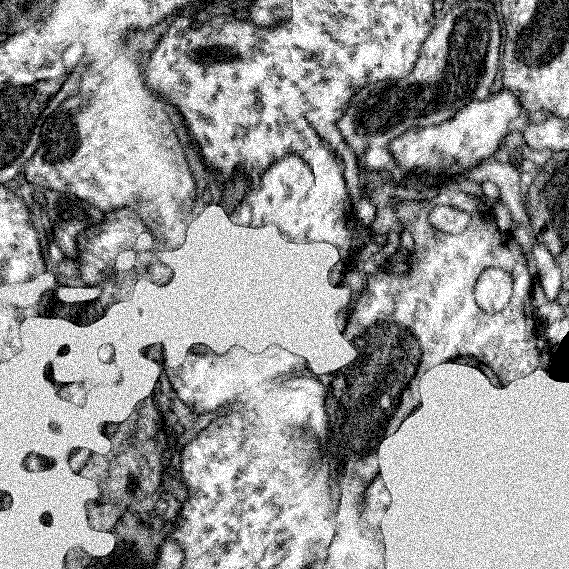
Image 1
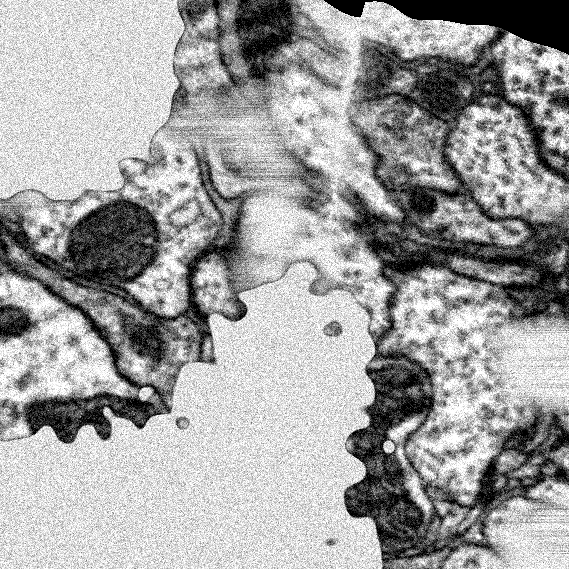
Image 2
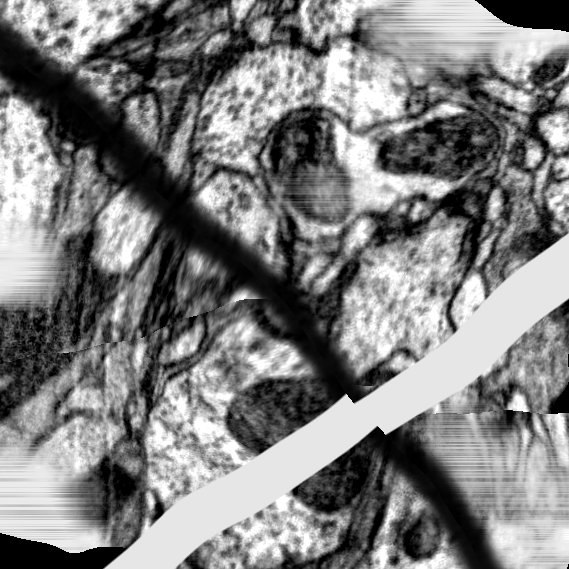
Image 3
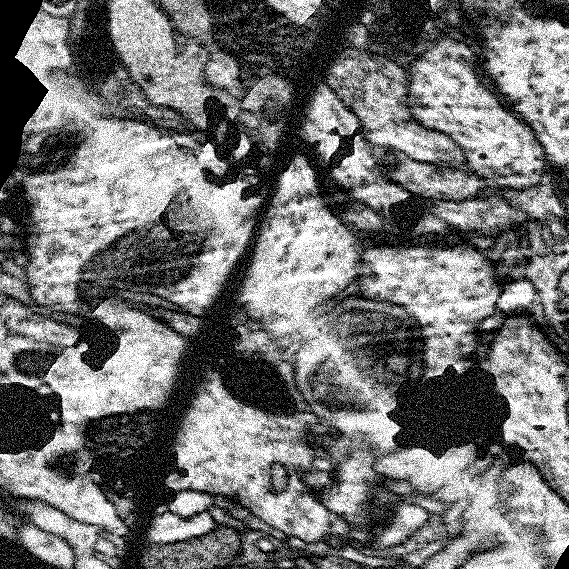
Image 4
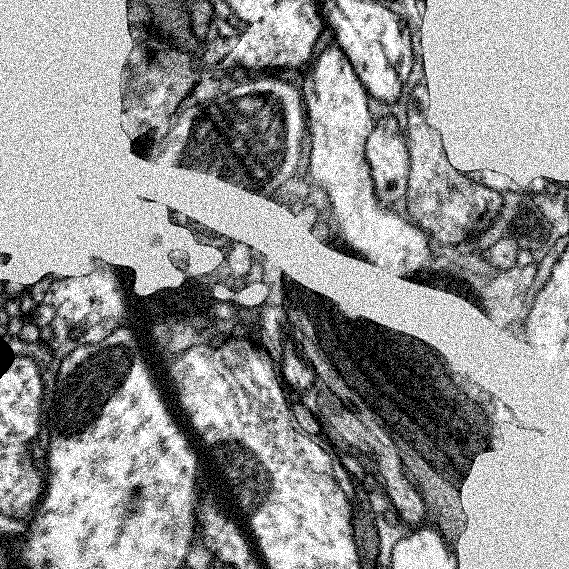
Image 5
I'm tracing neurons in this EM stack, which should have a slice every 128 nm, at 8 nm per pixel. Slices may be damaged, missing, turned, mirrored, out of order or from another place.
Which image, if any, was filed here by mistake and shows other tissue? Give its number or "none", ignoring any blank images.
none

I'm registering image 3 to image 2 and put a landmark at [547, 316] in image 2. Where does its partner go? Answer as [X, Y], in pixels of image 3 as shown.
[230, 24]

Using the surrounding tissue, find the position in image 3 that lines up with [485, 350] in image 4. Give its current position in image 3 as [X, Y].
[288, 55]

